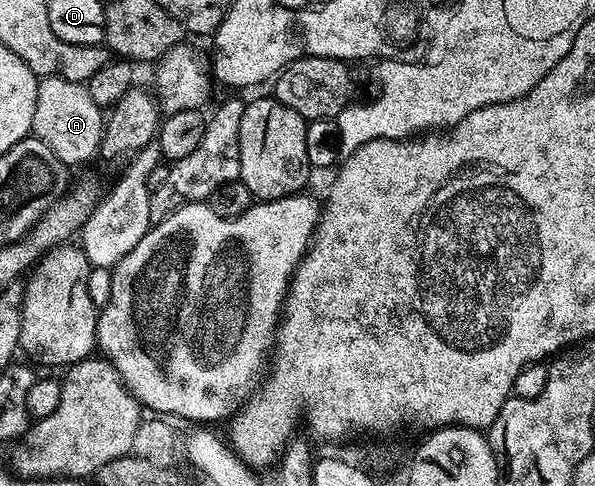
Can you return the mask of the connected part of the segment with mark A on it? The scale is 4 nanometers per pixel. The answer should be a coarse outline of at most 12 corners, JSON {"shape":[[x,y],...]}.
{"shape":[[38,81],[31,134],[65,166],[98,157],[86,83]]}

